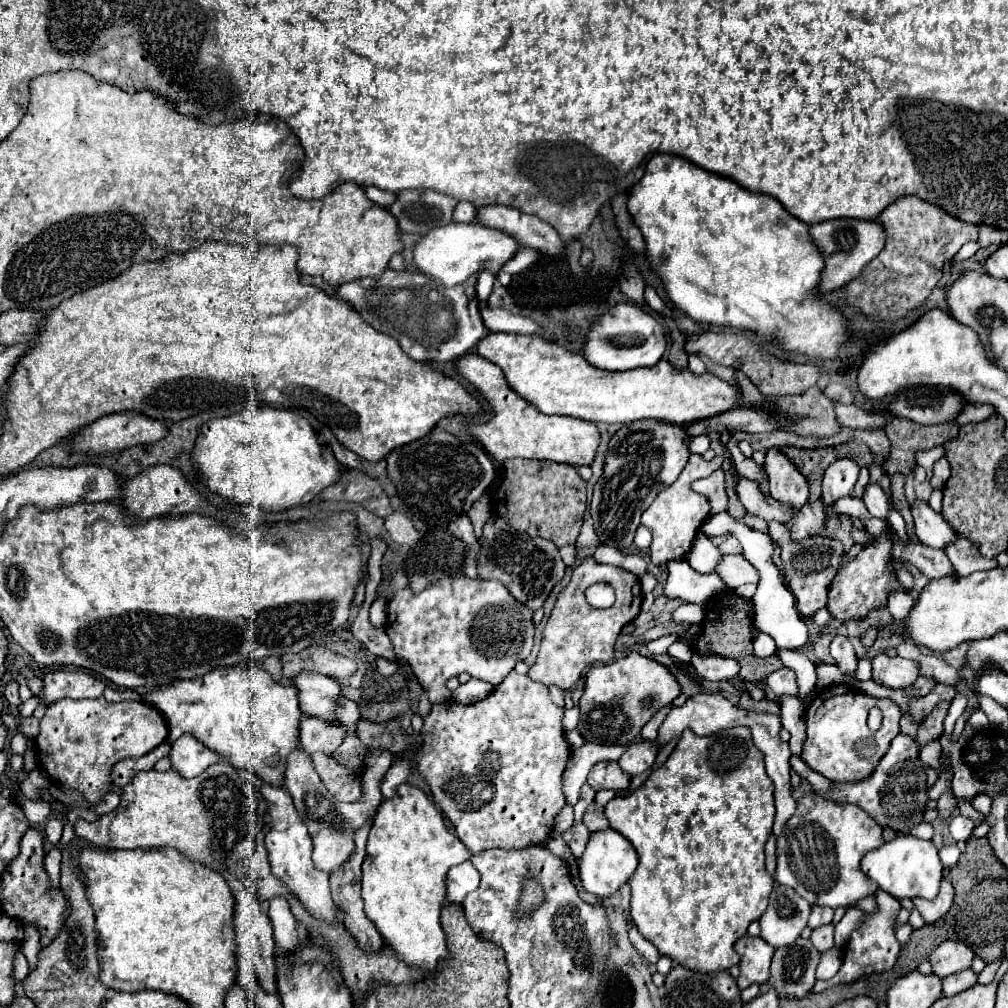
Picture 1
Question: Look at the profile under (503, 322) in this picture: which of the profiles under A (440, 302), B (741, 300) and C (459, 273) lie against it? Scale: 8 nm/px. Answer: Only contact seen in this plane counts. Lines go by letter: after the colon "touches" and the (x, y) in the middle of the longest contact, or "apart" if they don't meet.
A: touches (483, 322)
B: apart
C: apart

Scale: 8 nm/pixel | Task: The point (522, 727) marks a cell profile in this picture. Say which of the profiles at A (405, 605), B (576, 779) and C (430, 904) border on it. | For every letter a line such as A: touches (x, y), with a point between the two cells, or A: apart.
A: touches (505, 677)
B: touches (561, 780)
C: touches (441, 810)

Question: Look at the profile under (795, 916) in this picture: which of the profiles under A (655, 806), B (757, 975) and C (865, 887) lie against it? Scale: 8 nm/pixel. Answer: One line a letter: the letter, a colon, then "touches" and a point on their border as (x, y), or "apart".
A: touches (767, 904)
B: touches (766, 941)
C: touches (796, 893)

